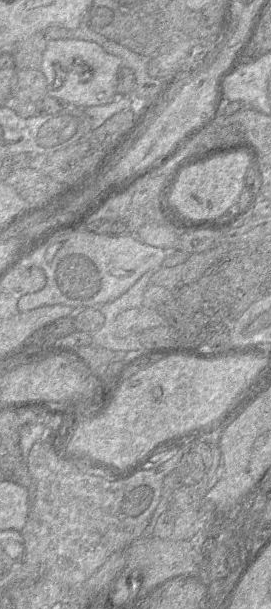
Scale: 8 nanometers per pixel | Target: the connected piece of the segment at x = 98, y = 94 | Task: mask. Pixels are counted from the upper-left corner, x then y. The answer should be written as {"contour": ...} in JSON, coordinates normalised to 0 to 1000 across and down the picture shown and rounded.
{"contour":[[[210,64],[173,72],[144,113],[173,133],[173,156],[247,172],[339,176],[410,169],[446,158],[432,153],[432,118],[446,108],[439,94],[395,87],[351,69]]]}

